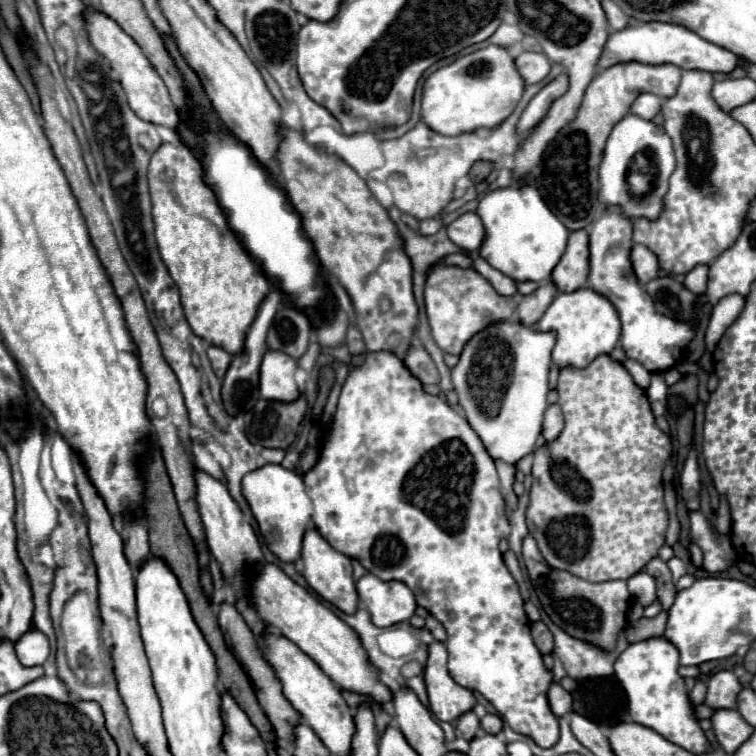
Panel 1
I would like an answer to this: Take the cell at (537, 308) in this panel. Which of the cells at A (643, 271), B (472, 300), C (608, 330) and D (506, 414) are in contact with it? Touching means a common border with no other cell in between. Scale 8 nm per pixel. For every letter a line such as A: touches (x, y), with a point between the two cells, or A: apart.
A: apart
B: touches (516, 308)
C: touches (546, 309)
D: touches (524, 323)

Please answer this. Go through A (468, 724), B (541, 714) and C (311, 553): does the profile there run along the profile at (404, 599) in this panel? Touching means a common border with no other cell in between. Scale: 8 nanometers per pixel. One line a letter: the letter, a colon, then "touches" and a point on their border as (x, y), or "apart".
A: apart
B: touches (398, 581)
C: touches (357, 593)

